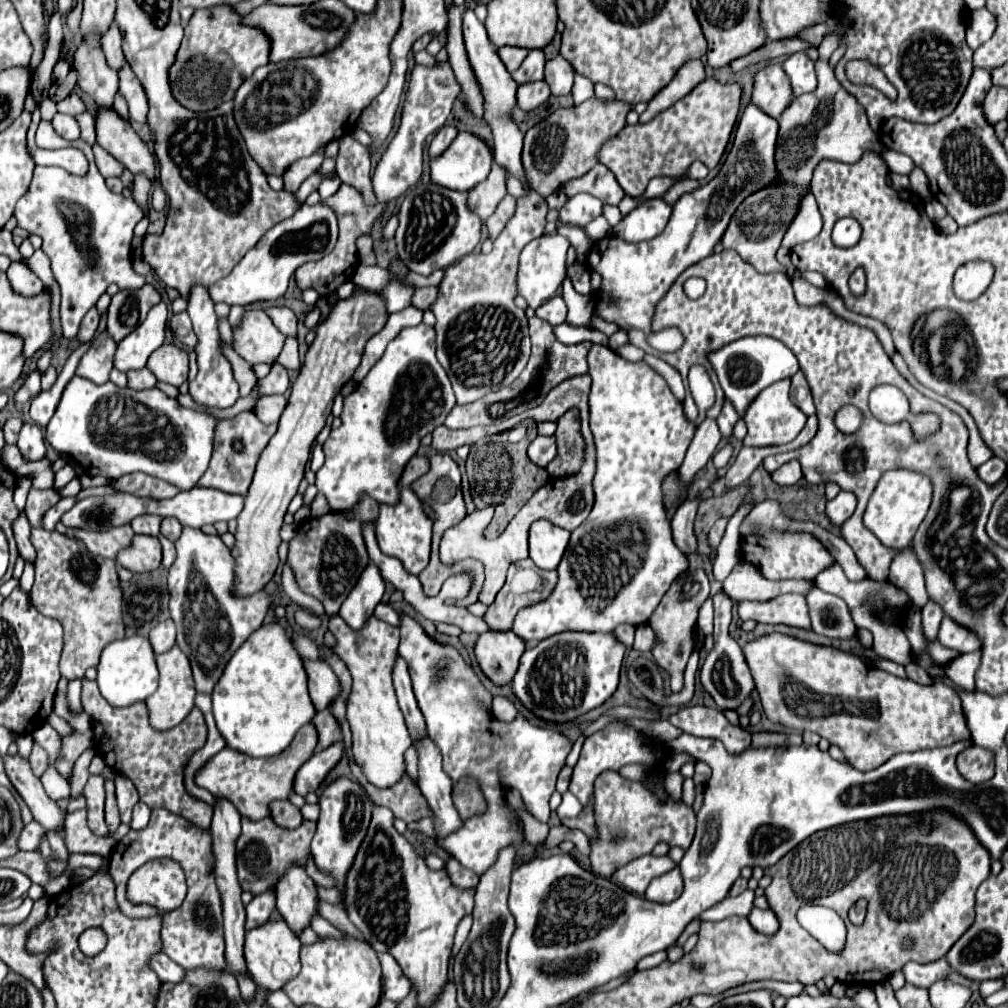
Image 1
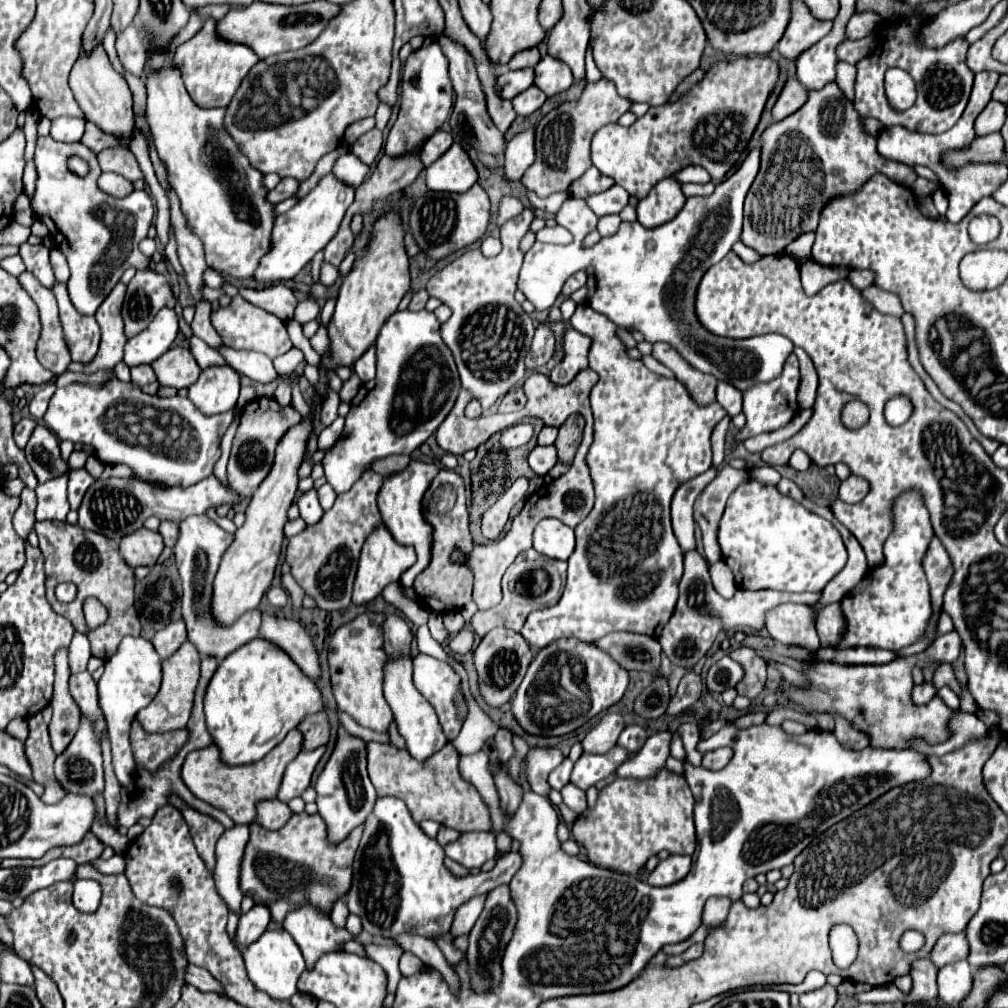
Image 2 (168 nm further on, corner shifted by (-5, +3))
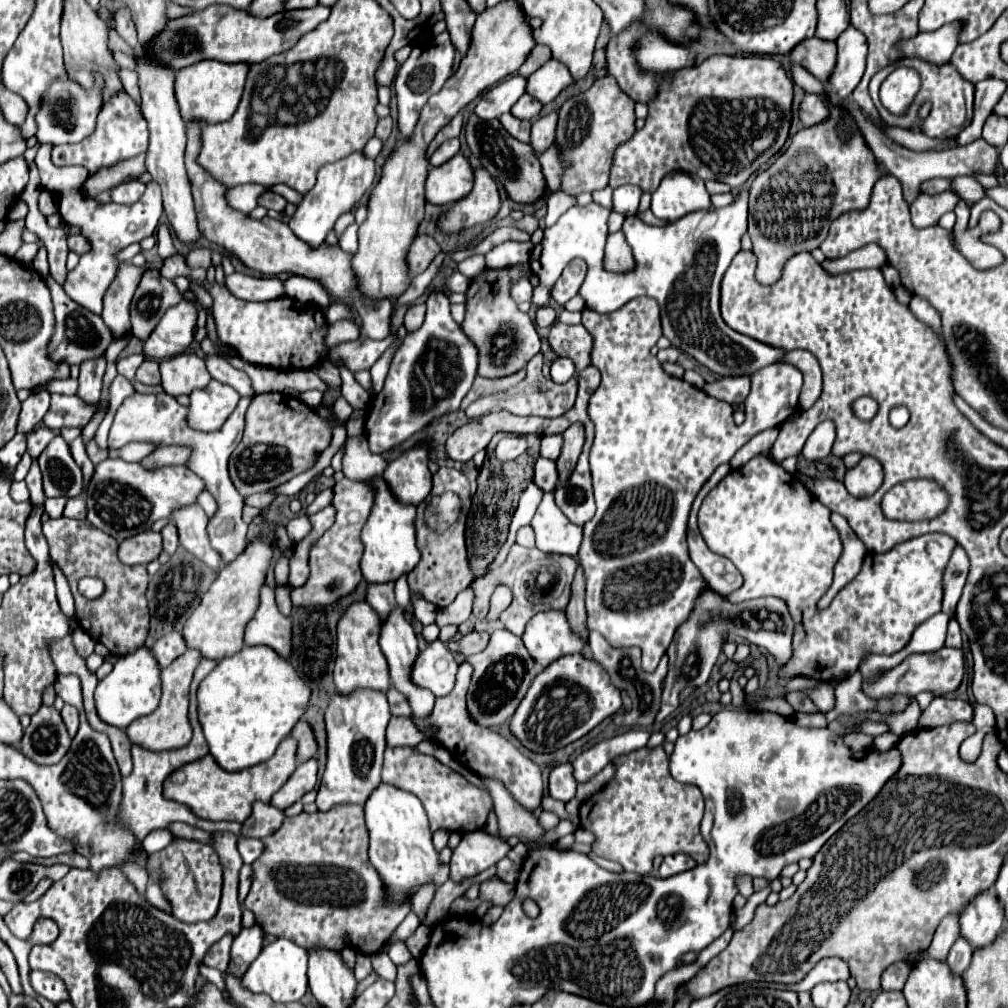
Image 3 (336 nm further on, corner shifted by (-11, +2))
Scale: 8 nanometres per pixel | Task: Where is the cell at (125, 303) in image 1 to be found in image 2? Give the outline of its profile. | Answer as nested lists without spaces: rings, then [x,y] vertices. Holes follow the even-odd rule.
[[[140,270],[130,280],[126,300],[122,306],[122,318],[126,336],[132,338],[154,320],[162,308],[174,308],[176,298],[168,280],[154,270]]]

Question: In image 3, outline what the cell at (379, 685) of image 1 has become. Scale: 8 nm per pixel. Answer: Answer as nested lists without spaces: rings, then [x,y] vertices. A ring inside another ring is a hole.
[[[354,603],[338,621],[338,647],[336,647],[336,667],[334,667],[334,685],[338,695],[354,693],[356,689],[376,689],[388,693],[390,675],[388,663],[380,649],[380,629],[382,621],[378,613],[368,603]]]

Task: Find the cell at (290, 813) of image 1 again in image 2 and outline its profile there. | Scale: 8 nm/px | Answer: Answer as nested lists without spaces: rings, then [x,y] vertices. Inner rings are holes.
[[[274,798],[274,800],[264,800],[264,802],[256,804],[256,818],[252,822],[260,824],[266,830],[278,830],[290,816],[292,816],[292,812],[290,812],[288,804]]]

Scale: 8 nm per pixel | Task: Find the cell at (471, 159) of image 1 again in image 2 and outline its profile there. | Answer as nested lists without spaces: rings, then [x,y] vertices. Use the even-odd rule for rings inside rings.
[[[460,144],[426,168],[426,186],[434,192],[466,192],[478,182],[478,172]]]

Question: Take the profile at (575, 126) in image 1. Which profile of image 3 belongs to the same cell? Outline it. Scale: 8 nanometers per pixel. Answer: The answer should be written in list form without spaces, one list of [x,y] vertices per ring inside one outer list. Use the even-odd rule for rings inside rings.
[[[606,75],[596,79],[594,85],[570,97],[558,111],[556,147],[564,161],[564,175],[560,191],[576,195],[582,191],[594,191],[608,185],[608,171],[614,149],[634,133],[634,101],[622,93],[616,79]]]

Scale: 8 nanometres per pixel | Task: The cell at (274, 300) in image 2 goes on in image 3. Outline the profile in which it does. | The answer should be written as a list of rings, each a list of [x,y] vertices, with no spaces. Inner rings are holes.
[[[232,273],[226,277],[226,287],[232,295],[246,301],[272,301],[286,297],[284,281],[280,277],[250,277],[242,273]]]

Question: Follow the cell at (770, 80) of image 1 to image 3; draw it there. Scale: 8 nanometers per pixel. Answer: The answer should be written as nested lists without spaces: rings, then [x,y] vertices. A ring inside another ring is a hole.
[[[806,93],[800,107],[798,107],[798,117],[800,117],[802,125],[810,127],[810,125],[816,125],[816,123],[824,121],[828,117],[828,109],[824,107],[824,103],[816,95]]]

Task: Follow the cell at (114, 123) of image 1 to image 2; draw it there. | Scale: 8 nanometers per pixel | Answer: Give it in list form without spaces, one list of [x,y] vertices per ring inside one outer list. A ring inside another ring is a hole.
[[[102,44],[94,46],[90,52],[80,48],[80,56],[70,70],[70,88],[86,120],[98,124],[98,128],[102,128],[104,132],[114,132],[114,136],[126,136],[126,140],[130,142],[134,128],[132,92],[124,76],[112,68]]]

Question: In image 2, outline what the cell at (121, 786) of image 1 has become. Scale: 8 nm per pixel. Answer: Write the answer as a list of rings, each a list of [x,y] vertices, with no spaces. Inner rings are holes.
[[[126,636],[118,652],[104,664],[106,670],[98,680],[98,706],[108,724],[108,736],[112,742],[112,764],[120,784],[128,784],[136,772],[136,764],[130,748],[130,726],[138,710],[146,708],[154,700],[160,688],[160,678],[162,678],[160,664],[162,662],[148,640]]]

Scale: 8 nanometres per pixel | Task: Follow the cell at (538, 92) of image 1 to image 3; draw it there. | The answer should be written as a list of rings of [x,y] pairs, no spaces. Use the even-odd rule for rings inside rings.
[[[524,93],[524,97],[520,97],[518,101],[516,101],[516,105],[512,107],[512,115],[514,117],[518,117],[518,119],[534,119],[534,117],[538,117],[540,115],[540,111],[542,111],[542,103],[540,101],[536,101],[534,97],[530,97],[528,93]]]

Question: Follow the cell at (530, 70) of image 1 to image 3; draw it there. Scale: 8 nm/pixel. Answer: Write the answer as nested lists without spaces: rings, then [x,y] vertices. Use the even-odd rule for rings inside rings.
[[[512,75],[504,79],[502,83],[496,83],[492,89],[488,89],[478,105],[474,107],[474,113],[480,119],[494,119],[502,113],[510,111],[512,105],[526,93],[526,77]]]

